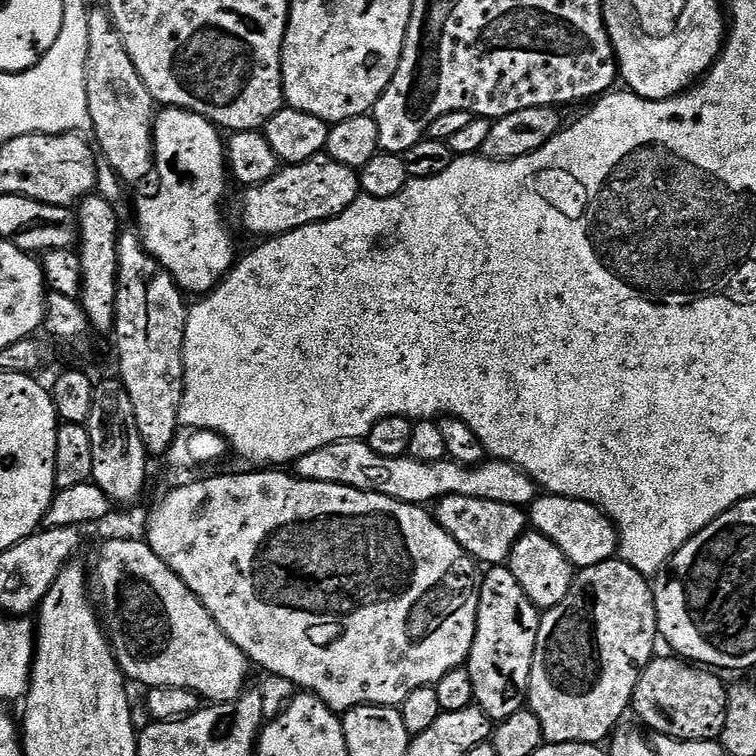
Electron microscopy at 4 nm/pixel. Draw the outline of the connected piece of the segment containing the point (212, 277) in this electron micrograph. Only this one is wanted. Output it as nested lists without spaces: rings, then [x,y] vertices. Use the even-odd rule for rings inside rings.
[[[165,107],[161,112],[164,113],[162,113],[161,116],[159,113],[154,120],[154,176],[155,179],[160,179],[160,189],[157,190],[156,196],[146,197],[145,200],[137,206],[136,220],[140,223],[140,225],[138,225],[138,231],[141,240],[144,241],[144,249],[176,279],[176,284],[180,289],[188,294],[191,294],[191,292],[207,294],[231,272],[232,265],[238,256],[238,251],[236,252],[235,246],[232,245],[232,236],[228,233],[228,228],[224,225],[223,218],[220,217],[220,199],[223,198],[224,191],[227,190],[228,184],[230,185],[230,169],[226,159],[226,144],[222,136],[220,140],[220,135],[222,135],[221,129],[213,124],[211,120],[205,118],[205,116],[188,112],[185,108]]]

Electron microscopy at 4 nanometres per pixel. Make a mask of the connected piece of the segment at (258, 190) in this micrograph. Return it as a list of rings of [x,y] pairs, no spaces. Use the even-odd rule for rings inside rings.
[[[326,154],[304,164],[284,166],[264,184],[249,187],[244,196],[244,224],[256,238],[281,236],[307,224],[321,224],[342,214],[361,195],[360,178],[355,168],[342,166]]]

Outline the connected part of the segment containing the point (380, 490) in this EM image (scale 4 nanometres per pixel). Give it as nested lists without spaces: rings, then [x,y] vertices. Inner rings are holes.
[[[340,440],[337,444],[322,446],[310,454],[306,454],[300,460],[295,461],[294,472],[301,480],[341,484],[342,486],[357,488],[363,492],[382,494],[386,498],[394,498],[407,504],[418,504],[421,506],[428,506],[433,502],[438,502],[443,496],[486,498],[490,502],[506,502],[507,504],[528,506],[531,505],[538,495],[538,485],[521,468],[507,464],[505,460],[492,458],[482,464],[465,466],[463,464],[454,464],[447,458],[439,460],[437,464],[418,462],[408,456],[382,458],[382,454],[374,454],[374,450],[370,450],[370,446],[364,440]]]

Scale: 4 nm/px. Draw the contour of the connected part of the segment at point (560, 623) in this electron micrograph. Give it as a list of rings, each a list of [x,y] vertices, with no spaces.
[[[619,558],[579,569],[572,582],[571,594],[540,617],[526,704],[538,722],[542,722],[545,741],[549,744],[603,745],[621,727],[623,720],[620,719],[629,715],[638,678],[657,651],[656,640],[658,644],[656,597],[649,577]]]

